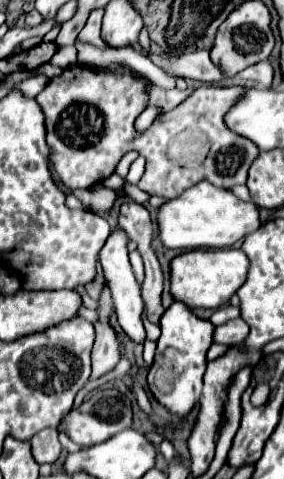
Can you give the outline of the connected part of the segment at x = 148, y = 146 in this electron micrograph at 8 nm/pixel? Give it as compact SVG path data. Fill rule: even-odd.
M78 63L72 67L74 73L70 73L70 67L66 67L62 75L50 79L44 91L36 97L38 105L46 115L46 143L50 147L50 165L64 187L88 189L92 185L102 183L106 177L114 173L114 157L120 159L120 153L128 151L138 151L142 157L146 157L146 173L142 175L138 187L148 195L172 199L172 195L180 195L180 191L192 187L192 183L198 183L200 179L210 181L214 187L220 189L232 189L234 185L246 183L248 167L260 151L252 141L234 135L232 131L228 131L228 127L224 127L224 115L228 107L232 107L232 101L236 101L242 95L242 87L200 87L176 109L160 115L146 131L136 131L134 121L148 103L146 78L124 63L112 63L108 67L98 69ZM194 129L200 129L198 133L204 135L202 141L206 139L208 147L198 139L194 143Z

